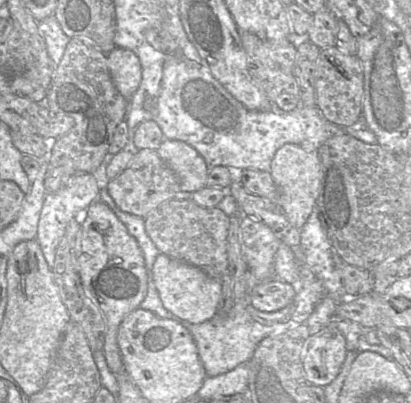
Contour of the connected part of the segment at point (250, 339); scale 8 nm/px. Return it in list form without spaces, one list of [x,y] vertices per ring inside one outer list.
[[[106,188],[100,191],[98,199],[105,203],[125,225],[129,234],[136,239],[143,254],[147,271],[147,294],[139,308],[151,311],[161,318],[174,320],[190,331],[196,343],[198,355],[207,377],[214,377],[226,373],[239,364],[249,361],[257,345],[265,337],[281,333],[298,324],[305,323],[317,303],[326,296],[323,284],[315,277],[309,276],[305,277],[297,286],[297,292],[292,302],[280,310],[274,312],[260,311],[254,308],[248,299],[239,300],[227,314],[219,314],[217,312],[207,321],[192,324],[168,311],[161,302],[153,281],[153,265],[160,251],[146,233],[144,218],[120,210]]]

